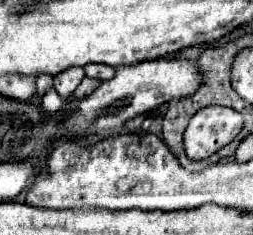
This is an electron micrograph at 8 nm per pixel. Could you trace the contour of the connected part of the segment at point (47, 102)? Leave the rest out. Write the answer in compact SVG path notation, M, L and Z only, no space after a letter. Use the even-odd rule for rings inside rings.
M50 89L50 91L42 97L42 105L44 105L44 109L52 109L52 111L56 113L56 109L62 109L64 99L60 99L60 97L58 97L56 89Z

